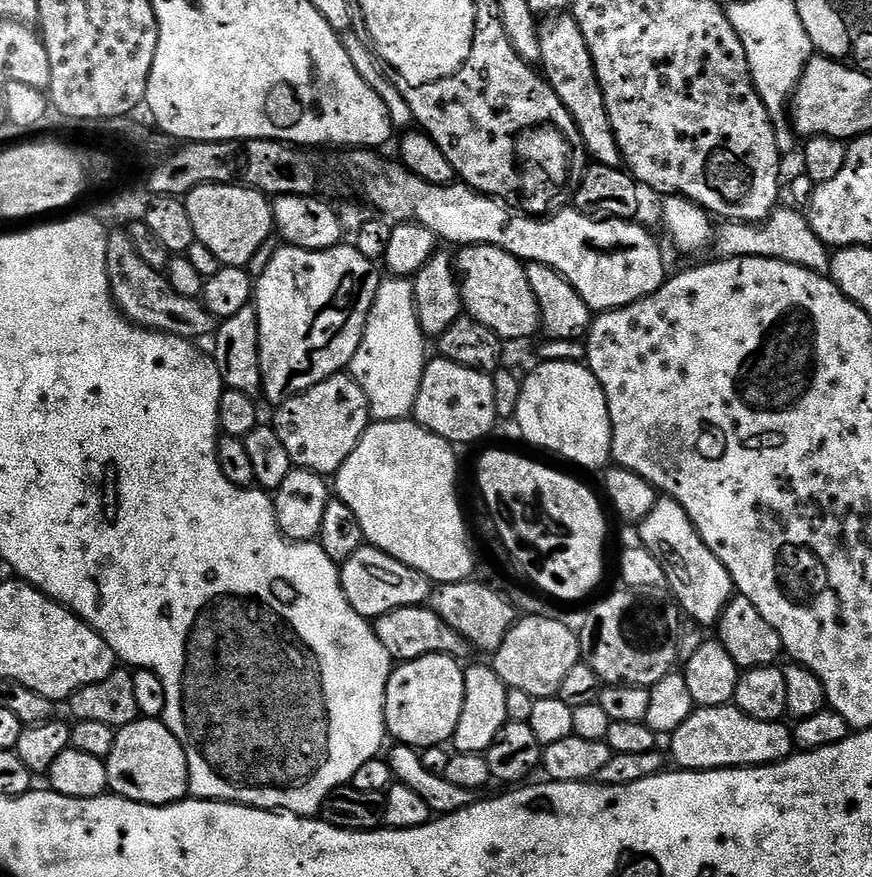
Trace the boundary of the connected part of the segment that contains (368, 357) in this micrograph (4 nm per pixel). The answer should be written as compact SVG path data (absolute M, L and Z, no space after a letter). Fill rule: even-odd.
M403 276L381 279L364 327L362 342L350 365L350 374L366 394L368 411L373 421L406 420L413 415L426 363L424 343L426 343L426 337L424 331L418 326L418 314L414 310L414 290L411 279Z

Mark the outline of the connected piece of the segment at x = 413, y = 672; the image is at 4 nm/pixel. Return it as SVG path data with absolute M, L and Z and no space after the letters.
M423 656L397 663L386 682L384 727L397 744L423 750L449 743L462 716L464 668L455 656Z

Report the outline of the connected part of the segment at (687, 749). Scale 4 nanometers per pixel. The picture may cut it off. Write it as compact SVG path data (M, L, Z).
M735 706L722 708L696 708L678 726L676 732L671 733L672 756L676 759L675 767L689 772L715 772L718 768L758 768L765 764L777 764L779 760L786 760L793 755L792 729L787 723L758 722L750 718L742 709Z

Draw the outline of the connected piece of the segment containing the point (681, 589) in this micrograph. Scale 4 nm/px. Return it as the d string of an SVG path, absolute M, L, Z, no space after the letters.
M657 499L654 510L638 526L639 543L662 566L668 579L668 588L681 613L689 620L696 620L705 626L719 625L720 615L734 595L734 585L726 566L702 542L698 530L690 522L686 510L676 500Z

